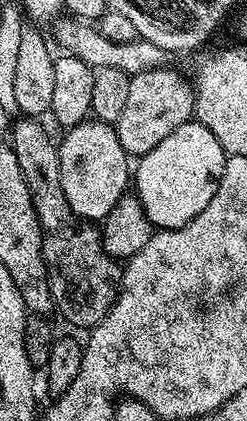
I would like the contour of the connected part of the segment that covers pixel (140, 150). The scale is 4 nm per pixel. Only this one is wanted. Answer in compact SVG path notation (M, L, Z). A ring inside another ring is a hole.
M174 66L164 68L153 68L144 70L140 74L131 76L130 85L128 86L128 99L126 99L124 110L120 114L117 122L118 137L120 146L124 146L127 157L140 158L148 150L160 146L176 126L191 123L194 115L194 86L189 79L186 80L180 73L174 69Z

